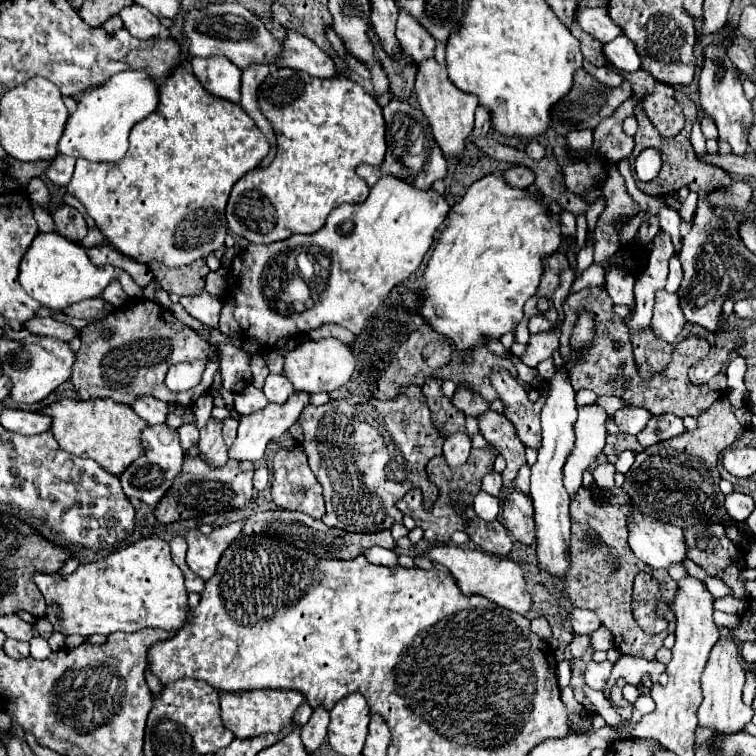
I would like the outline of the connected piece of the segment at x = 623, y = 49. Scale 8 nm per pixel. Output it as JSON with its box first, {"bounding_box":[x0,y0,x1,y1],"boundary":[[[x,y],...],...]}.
{"bounding_box":[604,35,640,71],"boundary":[[[620,35],[614,41],[604,45],[604,55],[606,59],[620,71],[638,71],[640,69],[640,57],[636,53],[636,47],[628,37]]]}

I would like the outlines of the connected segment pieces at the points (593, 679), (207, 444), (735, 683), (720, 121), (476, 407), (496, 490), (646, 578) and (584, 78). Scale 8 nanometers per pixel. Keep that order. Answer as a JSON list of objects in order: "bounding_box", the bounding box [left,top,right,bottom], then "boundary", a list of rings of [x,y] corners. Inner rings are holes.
[{"bounding_box":[584,661,612,691],"boundary":[[[588,661],[586,669],[584,669],[584,681],[586,681],[588,687],[602,691],[606,681],[608,681],[608,677],[610,677],[610,671],[612,671],[612,663],[610,661],[604,661],[604,663]]]},{"bounding_box":[200,419,228,467],"boundary":[[[208,419],[206,427],[200,429],[200,455],[206,457],[208,463],[214,467],[222,467],[228,461],[228,447],[224,445],[222,439],[222,421],[218,419]]]},{"bounding_box":[698,635,752,735],"boundary":[[[720,635],[720,641],[712,647],[712,655],[708,657],[708,665],[704,667],[704,673],[700,677],[702,687],[702,705],[698,707],[698,719],[700,727],[712,727],[716,733],[728,735],[742,731],[746,723],[752,721],[752,707],[742,703],[742,687],[744,687],[746,675],[744,665],[740,659],[738,645],[728,635]]]},{"bounding_box":[698,23,750,155],"boundary":[[[726,23],[724,33],[726,33],[726,37],[720,43],[710,43],[710,45],[704,47],[704,65],[702,65],[700,79],[698,79],[700,107],[714,119],[714,123],[716,123],[716,127],[720,131],[720,139],[730,143],[732,153],[734,155],[744,155],[748,151],[748,127],[750,127],[750,121],[742,119],[742,115],[740,115],[740,99],[746,99],[746,97],[744,97],[744,91],[742,91],[740,71],[736,69],[736,65],[732,63],[732,59],[726,53],[728,43],[732,43],[734,37],[736,37],[736,25]]]},{"bounding_box":[452,385,488,417],"boundary":[[[466,385],[456,387],[456,393],[454,393],[454,397],[452,397],[452,403],[454,403],[454,407],[458,407],[464,415],[472,415],[472,417],[482,415],[482,413],[488,409],[488,401],[484,401],[478,393],[470,391]]]},{"bounding_box":[482,471,502,497],"boundary":[[[494,471],[494,473],[484,475],[484,479],[482,479],[482,491],[498,497],[500,495],[500,489],[502,489],[502,477],[500,477],[500,473]]]},{"bounding_box":[632,573,668,633],"boundary":[[[640,573],[633,585],[632,615],[640,629],[646,633],[662,633],[668,627],[666,619],[654,615],[657,606],[656,597],[660,595],[660,585],[652,575]]]},{"bounding_box":[550,69,630,135],"boundary":[[[578,69],[576,77],[574,77],[572,89],[552,107],[550,127],[558,135],[568,135],[570,131],[576,131],[576,129],[594,129],[602,119],[610,117],[616,111],[616,107],[622,101],[626,101],[626,99],[630,99],[630,85],[628,85],[628,81],[624,81],[616,89],[606,89],[606,85],[600,85],[590,73],[586,73],[584,69]]]}]

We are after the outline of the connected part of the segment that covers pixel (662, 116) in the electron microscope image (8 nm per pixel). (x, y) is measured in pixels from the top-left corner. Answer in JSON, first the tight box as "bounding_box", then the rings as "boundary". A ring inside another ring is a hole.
{"bounding_box":[640,81,684,137],"boundary":[[[656,81],[654,91],[640,99],[646,107],[646,117],[658,129],[662,137],[676,137],[684,127],[684,113],[674,99],[674,89],[666,83]]]}

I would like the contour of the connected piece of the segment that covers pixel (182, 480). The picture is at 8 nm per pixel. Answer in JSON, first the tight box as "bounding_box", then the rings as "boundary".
{"bounding_box":[152,455,254,523],"boundary":[[[200,455],[184,457],[184,465],[176,481],[172,483],[172,489],[160,499],[160,505],[152,511],[154,517],[160,523],[174,523],[180,519],[200,517],[208,513],[222,513],[232,509],[242,509],[252,499],[252,475],[254,465],[250,461],[228,461],[222,469],[212,469]]]}

